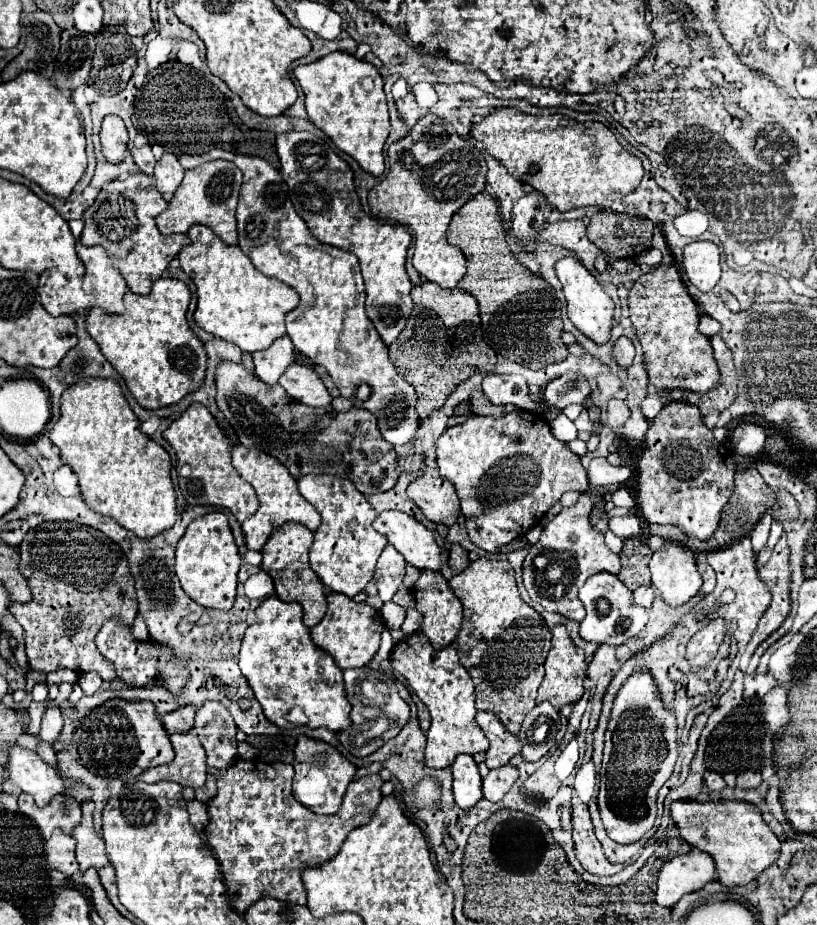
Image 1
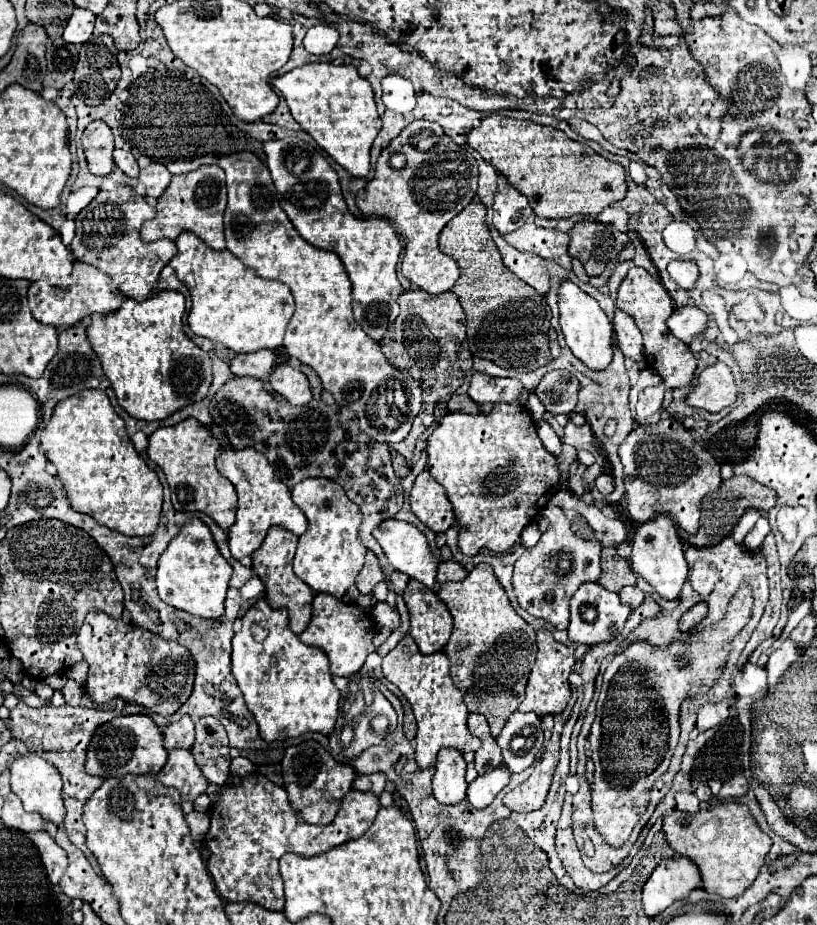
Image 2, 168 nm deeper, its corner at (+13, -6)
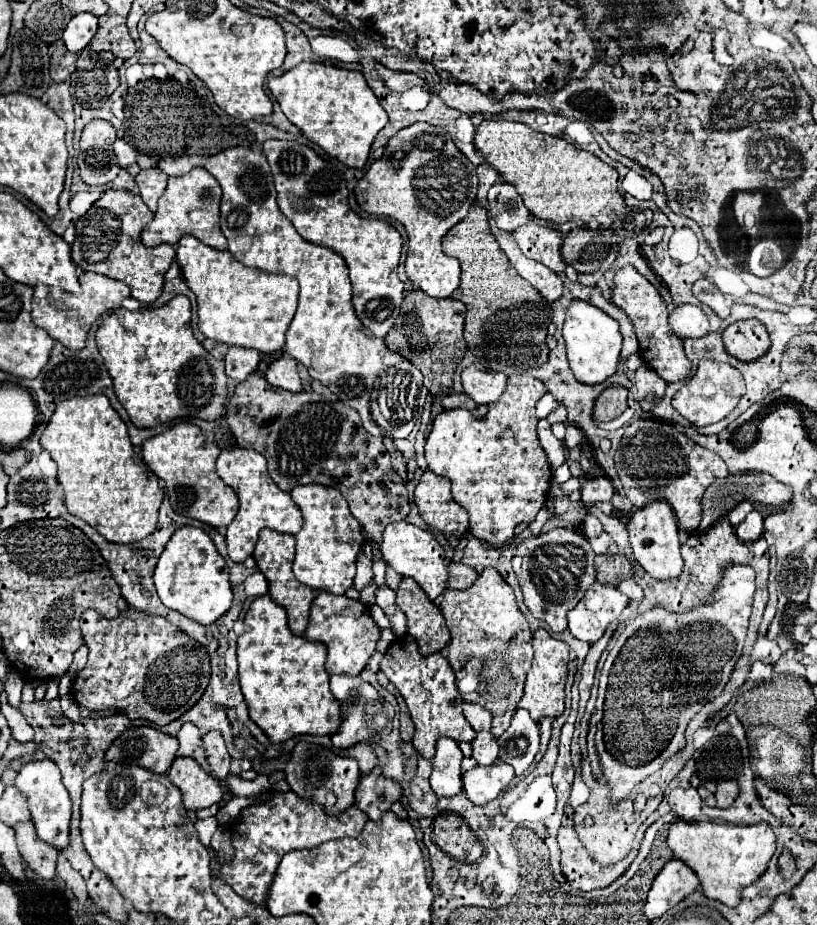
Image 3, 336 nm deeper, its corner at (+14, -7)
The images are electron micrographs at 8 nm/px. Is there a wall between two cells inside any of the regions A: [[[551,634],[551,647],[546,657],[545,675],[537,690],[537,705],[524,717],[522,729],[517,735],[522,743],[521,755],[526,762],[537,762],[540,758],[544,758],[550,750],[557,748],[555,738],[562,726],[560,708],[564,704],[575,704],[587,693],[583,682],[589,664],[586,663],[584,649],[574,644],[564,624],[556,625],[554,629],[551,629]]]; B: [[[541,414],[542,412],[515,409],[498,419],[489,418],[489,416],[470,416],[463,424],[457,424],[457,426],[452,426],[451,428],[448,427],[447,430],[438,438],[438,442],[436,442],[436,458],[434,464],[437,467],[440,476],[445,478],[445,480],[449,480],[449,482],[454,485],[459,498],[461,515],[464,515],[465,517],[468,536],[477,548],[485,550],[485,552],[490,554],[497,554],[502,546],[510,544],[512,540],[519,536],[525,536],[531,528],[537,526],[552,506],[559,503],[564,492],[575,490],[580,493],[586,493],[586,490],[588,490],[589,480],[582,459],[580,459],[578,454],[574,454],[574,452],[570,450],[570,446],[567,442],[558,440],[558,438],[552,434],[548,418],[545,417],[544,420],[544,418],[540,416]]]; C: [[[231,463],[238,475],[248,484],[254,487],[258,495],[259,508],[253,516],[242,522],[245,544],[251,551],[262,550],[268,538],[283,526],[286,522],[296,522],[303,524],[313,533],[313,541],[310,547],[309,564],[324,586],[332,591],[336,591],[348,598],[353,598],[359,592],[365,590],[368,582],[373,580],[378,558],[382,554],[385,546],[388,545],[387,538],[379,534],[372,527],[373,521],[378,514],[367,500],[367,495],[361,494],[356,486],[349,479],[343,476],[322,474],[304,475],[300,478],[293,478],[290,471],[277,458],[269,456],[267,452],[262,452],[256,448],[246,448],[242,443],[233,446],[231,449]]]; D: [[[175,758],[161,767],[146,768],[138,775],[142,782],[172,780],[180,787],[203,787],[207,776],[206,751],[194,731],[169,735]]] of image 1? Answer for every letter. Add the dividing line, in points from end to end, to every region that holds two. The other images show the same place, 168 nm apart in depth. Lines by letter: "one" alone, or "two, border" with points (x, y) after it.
A: two, border (537, 704), (546, 700), (558, 711)
B: one
C: two, border (297, 479), (296, 487), (299, 493), (315, 509), (320, 517), (320, 522), (313, 533)
D: one

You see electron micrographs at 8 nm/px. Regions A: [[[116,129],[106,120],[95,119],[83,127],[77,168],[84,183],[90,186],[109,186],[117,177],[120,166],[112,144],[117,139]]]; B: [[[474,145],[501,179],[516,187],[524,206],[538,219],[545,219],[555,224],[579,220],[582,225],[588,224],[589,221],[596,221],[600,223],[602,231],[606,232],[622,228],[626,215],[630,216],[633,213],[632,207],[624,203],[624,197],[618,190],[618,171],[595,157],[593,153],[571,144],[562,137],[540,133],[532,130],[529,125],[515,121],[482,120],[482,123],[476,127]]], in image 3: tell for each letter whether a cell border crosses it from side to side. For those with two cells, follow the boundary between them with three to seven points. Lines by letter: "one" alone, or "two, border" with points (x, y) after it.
A: one
B: one

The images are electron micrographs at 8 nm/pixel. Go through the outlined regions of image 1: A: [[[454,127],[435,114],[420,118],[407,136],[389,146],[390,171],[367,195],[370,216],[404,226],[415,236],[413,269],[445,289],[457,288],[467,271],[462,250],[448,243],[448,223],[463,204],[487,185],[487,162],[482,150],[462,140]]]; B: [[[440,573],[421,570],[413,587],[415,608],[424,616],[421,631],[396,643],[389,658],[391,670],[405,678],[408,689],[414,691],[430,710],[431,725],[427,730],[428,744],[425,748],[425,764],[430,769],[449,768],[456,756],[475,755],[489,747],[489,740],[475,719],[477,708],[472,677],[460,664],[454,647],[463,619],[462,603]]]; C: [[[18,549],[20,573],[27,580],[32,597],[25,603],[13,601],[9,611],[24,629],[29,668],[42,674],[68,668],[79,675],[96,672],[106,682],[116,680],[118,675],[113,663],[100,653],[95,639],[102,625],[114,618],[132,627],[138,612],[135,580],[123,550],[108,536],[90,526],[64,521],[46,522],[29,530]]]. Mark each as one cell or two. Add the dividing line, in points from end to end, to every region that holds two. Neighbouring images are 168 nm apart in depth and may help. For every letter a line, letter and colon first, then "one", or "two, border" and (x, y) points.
A: one
B: two, border (421, 630), (436, 649), (453, 645)
C: one

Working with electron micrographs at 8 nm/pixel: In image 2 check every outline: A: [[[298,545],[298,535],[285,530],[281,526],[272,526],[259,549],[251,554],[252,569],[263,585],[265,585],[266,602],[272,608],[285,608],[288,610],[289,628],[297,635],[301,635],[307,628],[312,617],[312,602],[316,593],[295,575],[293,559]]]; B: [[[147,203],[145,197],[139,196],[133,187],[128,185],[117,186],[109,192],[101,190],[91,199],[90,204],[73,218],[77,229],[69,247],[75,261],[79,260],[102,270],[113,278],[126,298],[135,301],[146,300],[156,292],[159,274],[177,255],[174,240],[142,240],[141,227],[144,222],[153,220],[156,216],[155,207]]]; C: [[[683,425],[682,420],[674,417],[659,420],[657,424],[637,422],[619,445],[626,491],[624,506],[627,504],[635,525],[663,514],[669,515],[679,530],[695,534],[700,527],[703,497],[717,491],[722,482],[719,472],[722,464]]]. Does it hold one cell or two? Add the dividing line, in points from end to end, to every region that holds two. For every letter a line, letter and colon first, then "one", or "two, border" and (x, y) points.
A: one
B: one
C: one

